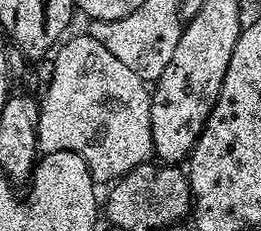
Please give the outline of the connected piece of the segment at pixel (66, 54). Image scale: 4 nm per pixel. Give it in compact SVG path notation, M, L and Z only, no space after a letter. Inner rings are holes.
M87 33L67 38L53 56L52 75L39 115L39 143L41 152L70 150L82 155L90 167L92 180L109 184L134 167L145 164L152 156L153 133L150 131L151 92L147 82L119 61L107 48Z

